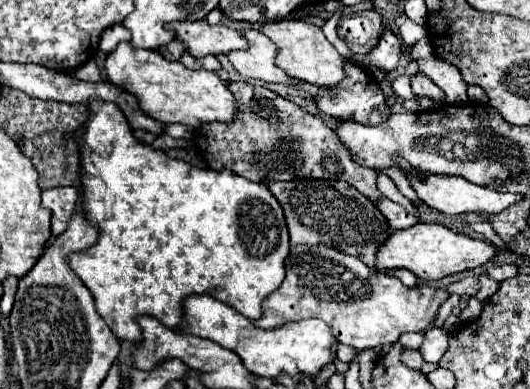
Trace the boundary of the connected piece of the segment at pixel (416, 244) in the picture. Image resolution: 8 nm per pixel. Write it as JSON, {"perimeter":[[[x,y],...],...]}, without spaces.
{"perimeter":[[[417,223],[409,229],[397,231],[391,235],[389,243],[377,251],[377,267],[379,269],[409,269],[419,279],[443,279],[447,275],[475,269],[479,265],[485,265],[497,255],[497,247],[489,241],[473,239],[463,233],[455,233],[443,225],[435,223]]]}

